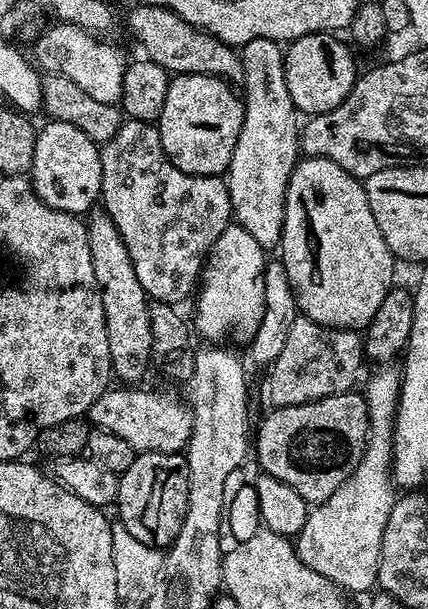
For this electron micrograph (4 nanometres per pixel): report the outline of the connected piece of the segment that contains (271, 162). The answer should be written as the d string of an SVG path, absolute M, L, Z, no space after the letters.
M258 38L244 45L242 59L244 61L244 78L242 99L244 101L244 121L238 134L238 142L234 146L234 154L230 158L230 166L226 173L232 214L237 225L244 227L265 250L275 249L282 238L282 222L286 214L286 190L290 182L290 174L296 168L301 155L301 125L296 125L298 113L290 98L290 90L286 90L286 74L284 73L285 49L275 40Z

